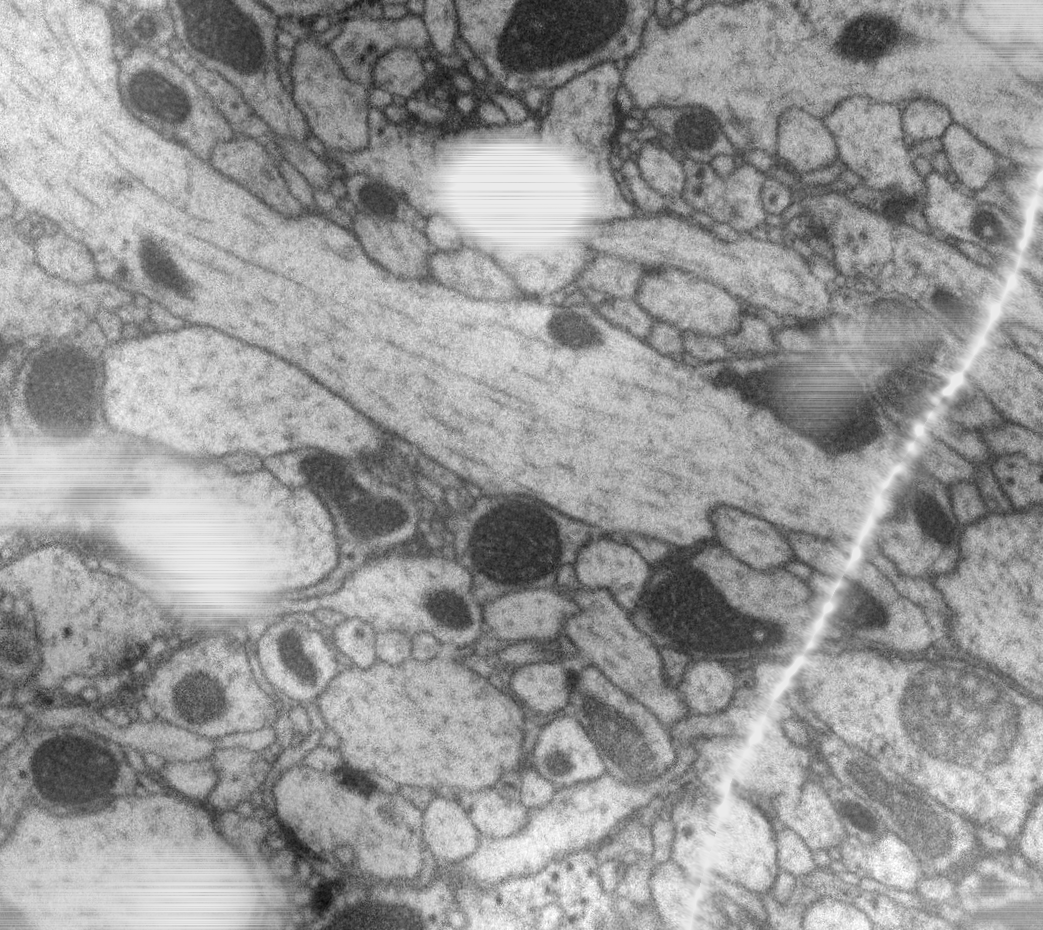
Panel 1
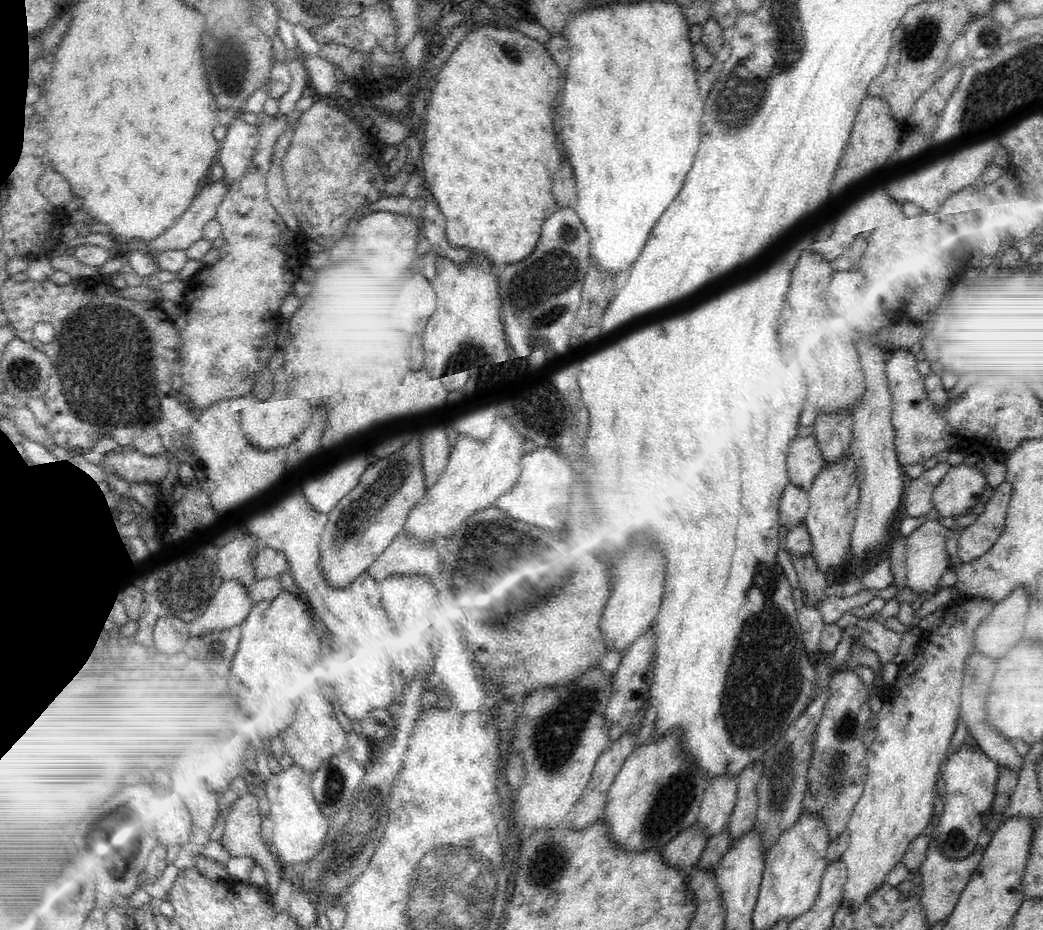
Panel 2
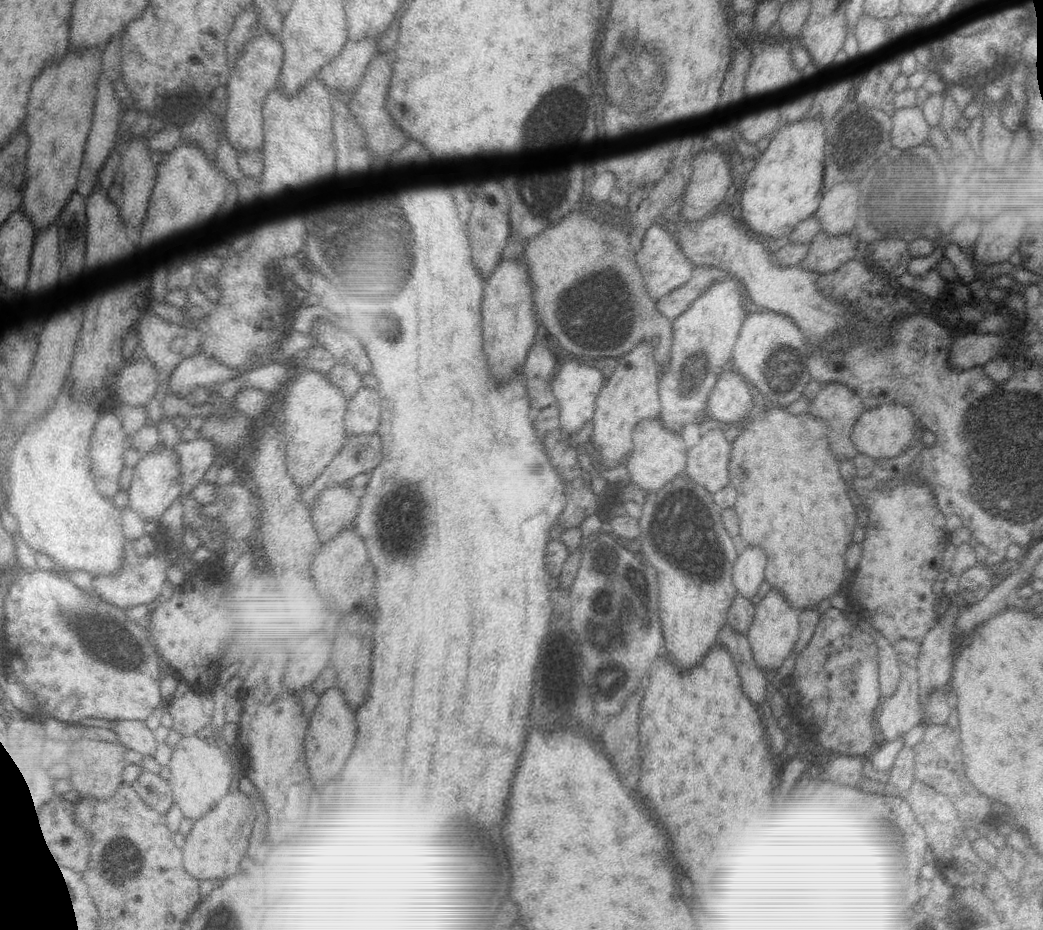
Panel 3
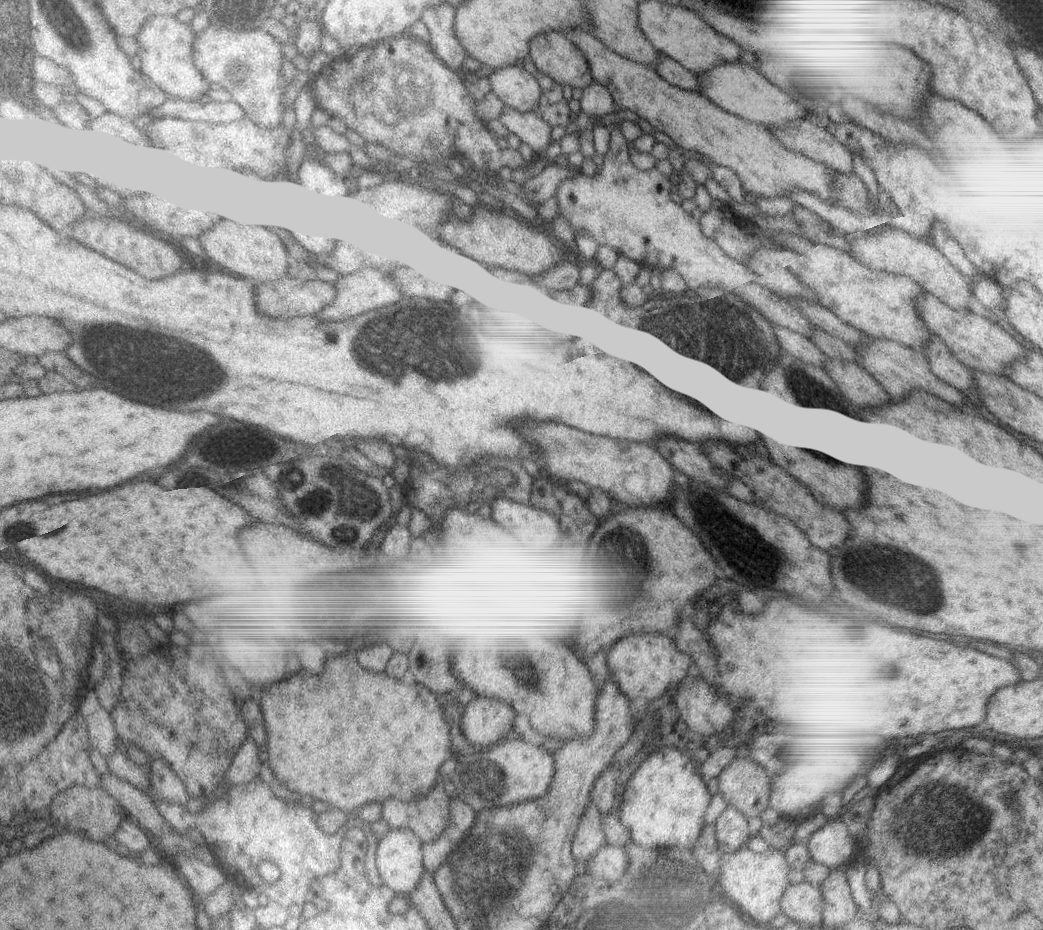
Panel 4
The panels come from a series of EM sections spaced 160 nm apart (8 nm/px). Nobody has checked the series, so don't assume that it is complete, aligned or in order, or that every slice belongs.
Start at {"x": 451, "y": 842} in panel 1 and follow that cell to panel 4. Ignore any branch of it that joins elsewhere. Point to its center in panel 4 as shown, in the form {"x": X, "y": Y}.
{"x": 401, "y": 858}

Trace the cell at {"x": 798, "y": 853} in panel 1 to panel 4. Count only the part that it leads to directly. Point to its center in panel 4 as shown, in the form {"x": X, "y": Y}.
{"x": 732, "y": 830}

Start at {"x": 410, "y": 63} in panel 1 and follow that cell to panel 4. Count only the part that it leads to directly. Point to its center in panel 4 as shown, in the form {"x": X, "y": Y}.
{"x": 246, "y": 62}

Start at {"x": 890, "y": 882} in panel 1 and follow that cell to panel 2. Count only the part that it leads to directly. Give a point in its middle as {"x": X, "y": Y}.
{"x": 298, "y": 822}

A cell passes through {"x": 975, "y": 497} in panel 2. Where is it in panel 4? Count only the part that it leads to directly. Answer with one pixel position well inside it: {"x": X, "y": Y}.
{"x": 516, "y": 87}

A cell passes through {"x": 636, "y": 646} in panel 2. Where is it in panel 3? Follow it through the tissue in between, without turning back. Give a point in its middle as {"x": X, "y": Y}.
{"x": 489, "y": 232}

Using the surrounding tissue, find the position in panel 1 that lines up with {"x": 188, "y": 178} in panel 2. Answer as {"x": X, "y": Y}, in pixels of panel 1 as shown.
{"x": 186, "y": 831}

